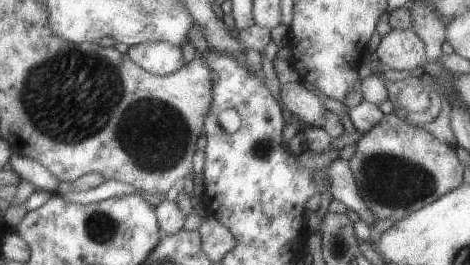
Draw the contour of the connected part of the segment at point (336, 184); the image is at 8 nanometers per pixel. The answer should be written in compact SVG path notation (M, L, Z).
M338 157L330 162L327 173L333 198L340 200L342 204L346 204L349 208L358 209L360 219L371 227L372 222L376 222L377 218L374 213L365 209L366 202L360 196L360 190L358 190L354 173L348 161Z

